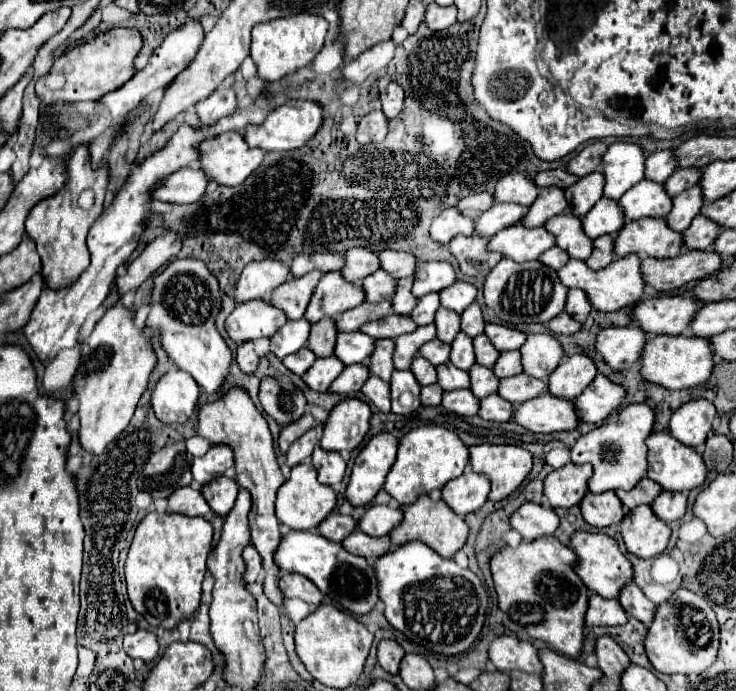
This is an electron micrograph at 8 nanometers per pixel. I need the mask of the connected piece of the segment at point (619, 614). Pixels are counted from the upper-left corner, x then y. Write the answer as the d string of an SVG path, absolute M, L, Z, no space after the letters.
M597 594L589 598L589 610L585 616L587 626L621 626L627 620L629 618L617 600L607 600Z

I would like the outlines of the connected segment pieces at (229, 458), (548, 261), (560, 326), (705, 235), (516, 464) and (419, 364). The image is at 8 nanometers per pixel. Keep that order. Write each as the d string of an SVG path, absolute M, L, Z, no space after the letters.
M213 444L205 456L193 460L193 468L191 468L193 480L201 486L209 484L215 478L223 476L231 466L233 466L233 452L229 450L229 446Z
M553 246L551 250L547 250L539 256L539 262L543 262L545 266L549 266L553 270L559 270L561 266L565 266L567 260L569 260L569 256L563 250L557 250L557 246Z
M561 312L557 318L553 318L547 324L547 328L551 334L575 334L575 332L579 332L581 324L573 322L573 318L569 318L565 312Z
M695 216L691 226L683 232L683 244L687 250L713 250L713 242L719 230L709 222L709 218Z
M493 444L471 446L469 448L469 456L471 456L473 472L485 474L491 480L489 500L493 500L493 502L499 502L499 500L507 498L509 494L513 494L523 484L523 480L529 476L531 466L533 466L531 454L525 448L521 448L521 446L509 446L509 444L503 444L503 446L493 446Z
M415 356L415 358L413 358L413 362L411 362L411 372L413 372L413 376L417 378L417 382L419 382L421 386L429 386L429 384L435 384L435 382L437 382L437 372L435 372L435 368L433 368L429 362L425 362L425 358L421 358L421 356Z

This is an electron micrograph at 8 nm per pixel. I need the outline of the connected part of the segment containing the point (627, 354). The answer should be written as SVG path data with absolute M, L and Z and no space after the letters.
M629 324L629 326L623 326L623 328L607 328L607 330L601 330L597 334L597 340L595 340L595 350L603 356L605 364L611 368L611 370L627 370L631 364L635 364L641 356L641 346L645 344L645 332L643 330L637 330L637 326Z

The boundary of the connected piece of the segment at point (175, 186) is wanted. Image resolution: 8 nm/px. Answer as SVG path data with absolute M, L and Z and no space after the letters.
M185 168L165 178L165 182L153 190L153 198L173 204L193 204L203 198L207 186L209 178L201 168Z

